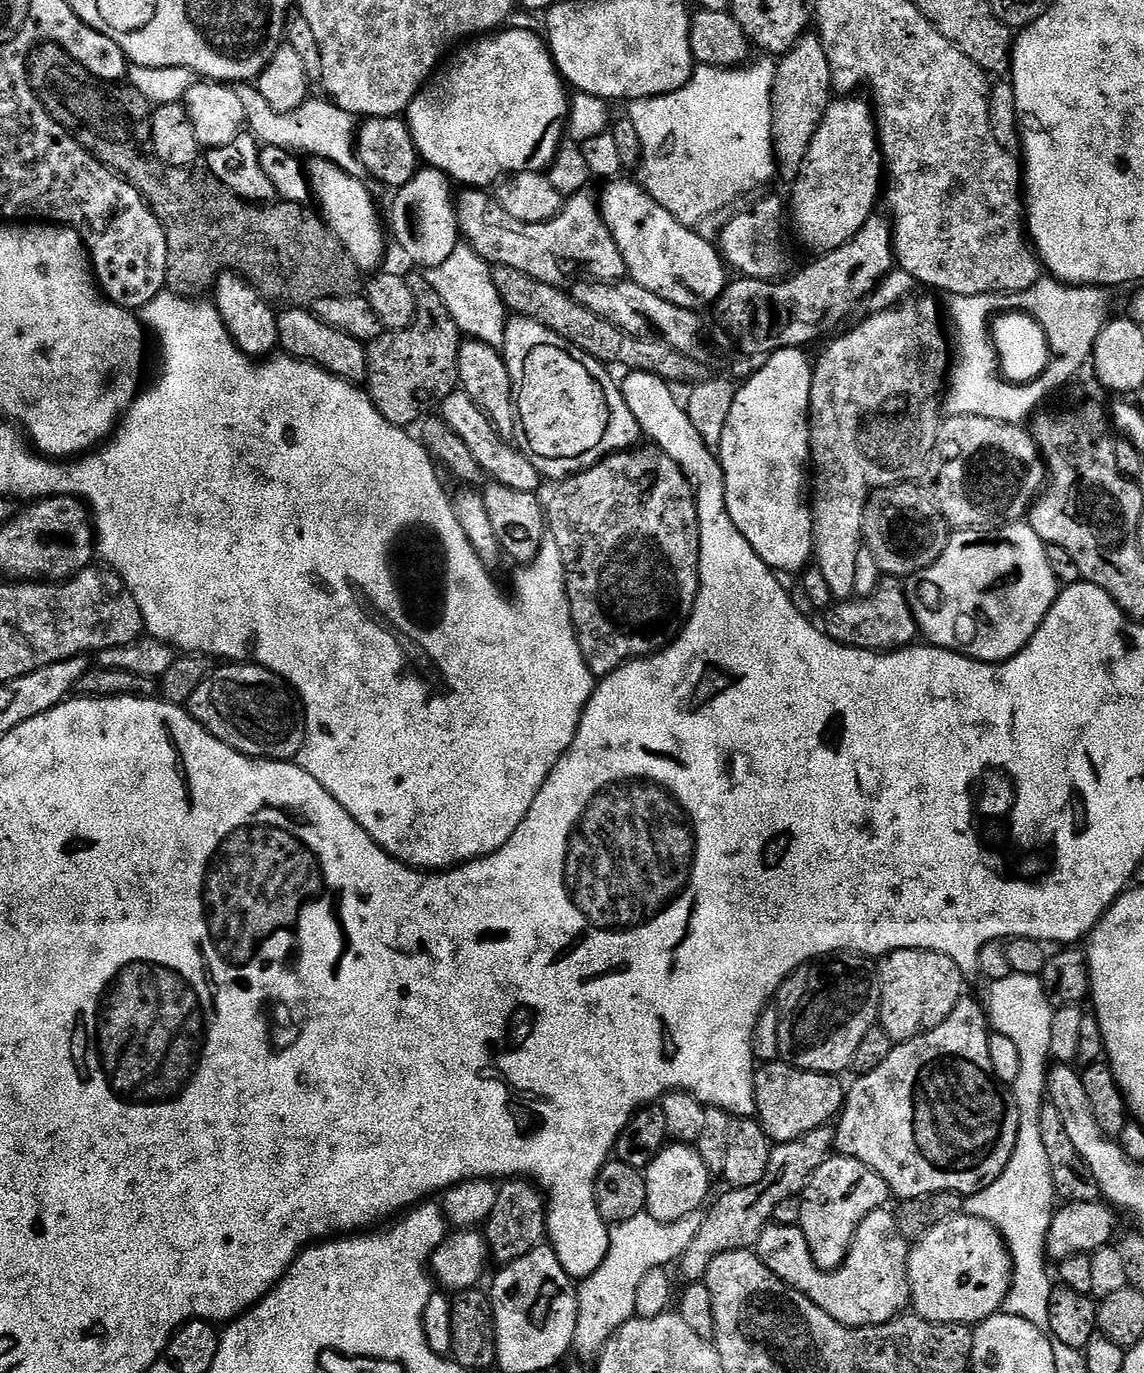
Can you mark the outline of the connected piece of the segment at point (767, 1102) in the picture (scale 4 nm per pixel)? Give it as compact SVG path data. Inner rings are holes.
M768 1062L756 1073L756 1116L768 1139L776 1144L785 1144L810 1130L823 1128L829 1123L828 1119L835 1117L843 1109L846 1095L845 1085L840 1085L835 1075L826 1072L807 1072L795 1068L792 1064L783 1062Z

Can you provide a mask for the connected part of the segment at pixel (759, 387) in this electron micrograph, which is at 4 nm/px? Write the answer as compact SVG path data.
M783 348L773 352L744 385L741 383L737 387L718 449L718 459L724 471L726 510L742 538L750 542L762 562L780 574L803 573L814 556L810 503L810 386L814 364L806 353L804 348Z

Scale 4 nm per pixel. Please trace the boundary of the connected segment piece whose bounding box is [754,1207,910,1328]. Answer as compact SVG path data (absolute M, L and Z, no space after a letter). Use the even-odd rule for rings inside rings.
M887 1207L876 1208L869 1216L858 1226L856 1237L852 1239L852 1245L848 1251L848 1256L844 1259L841 1267L833 1268L831 1270L821 1270L815 1266L809 1267L809 1272L804 1272L804 1260L806 1264L806 1257L808 1256L808 1243L806 1238L801 1233L799 1227L792 1227L790 1225L782 1225L776 1223L769 1223L768 1227L764 1228L760 1237L756 1239L754 1251L759 1256L760 1261L772 1271L775 1279L781 1280L787 1284L789 1288L799 1288L806 1298L810 1298L813 1304L819 1306L822 1310L826 1310L826 1314L830 1314L830 1318L834 1318L840 1324L846 1325L848 1328L868 1328L872 1324L884 1324L887 1320L895 1320L901 1315L902 1310L907 1309L910 1304L910 1293L908 1291L908 1254L910 1251L909 1241L900 1232L900 1227L896 1224L895 1215L889 1211Z

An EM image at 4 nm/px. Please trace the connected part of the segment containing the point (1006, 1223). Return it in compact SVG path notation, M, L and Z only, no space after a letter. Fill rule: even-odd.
M1024 1116L1024 1128L1016 1124L1016 1145L1006 1170L992 1184L963 1201L963 1211L990 1221L1004 1237L1012 1255L1012 1284L1002 1305L1007 1316L1025 1318L1031 1325L1049 1333L1050 1294L1054 1281L1046 1268L1048 1231L1052 1213L1058 1204L1054 1178L1050 1174L1050 1157L1042 1142L1042 1130L1036 1132L1036 1116Z

